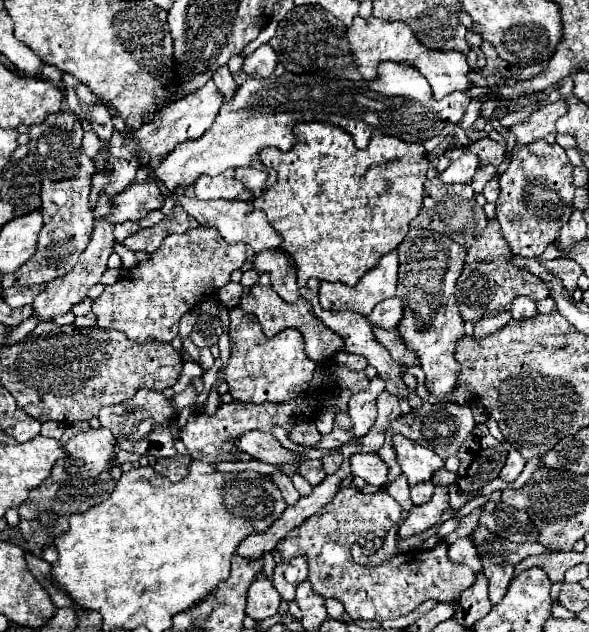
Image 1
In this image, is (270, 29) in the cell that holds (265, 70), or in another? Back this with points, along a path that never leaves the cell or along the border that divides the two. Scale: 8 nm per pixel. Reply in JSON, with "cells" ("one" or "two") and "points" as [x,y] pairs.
{"cells":"two","points":[[244,54],[254,52],[254,50],[260,48],[262,44],[268,44]]}

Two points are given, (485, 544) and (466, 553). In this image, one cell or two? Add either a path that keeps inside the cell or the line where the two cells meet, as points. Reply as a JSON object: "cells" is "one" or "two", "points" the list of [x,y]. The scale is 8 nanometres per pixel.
{"cells":"two","points":[[469,537],[473,540],[478,556],[480,557],[482,563],[482,571]]}

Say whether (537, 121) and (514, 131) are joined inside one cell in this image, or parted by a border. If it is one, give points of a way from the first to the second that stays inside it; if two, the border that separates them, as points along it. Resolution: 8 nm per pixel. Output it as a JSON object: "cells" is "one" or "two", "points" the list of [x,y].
{"cells":"one","points":[[525,130]]}

